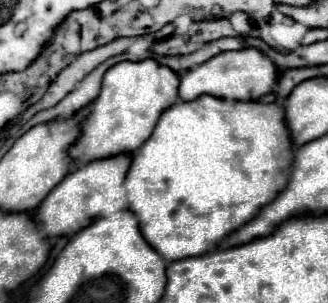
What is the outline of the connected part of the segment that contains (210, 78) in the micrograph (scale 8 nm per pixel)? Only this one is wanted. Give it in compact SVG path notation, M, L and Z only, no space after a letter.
M245 48L245 50L233 50L233 52L221 52L207 60L205 64L199 64L191 70L187 70L181 76L179 96L183 100L199 98L201 94L213 94L221 98L233 98L233 100L259 100L267 94L271 94L271 88L277 86L279 70L261 54L261 50Z

